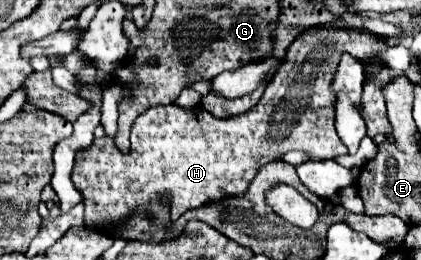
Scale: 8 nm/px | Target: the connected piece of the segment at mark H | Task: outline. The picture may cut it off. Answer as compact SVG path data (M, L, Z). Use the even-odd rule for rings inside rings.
M331 26L311 28L299 34L289 46L285 60L269 80L265 94L255 108L237 116L215 118L201 106L153 106L135 120L131 128L133 144L129 154L123 154L117 148L113 136L95 138L93 144L75 158L75 170L71 172L71 180L83 194L85 226L115 238L117 228L125 224L137 208L167 198L171 220L177 220L187 210L247 190L259 166L289 150L301 150L311 161L345 154L345 146L333 126L335 98L331 98L327 90L331 74L335 72L335 62L339 62L339 54L343 54L343 50L353 58L359 58L364 67L361 115L367 134L372 134L372 138L378 134L393 138L381 90L383 82L393 78L397 72L382 62L385 48L383 40L369 32L335 30Z

